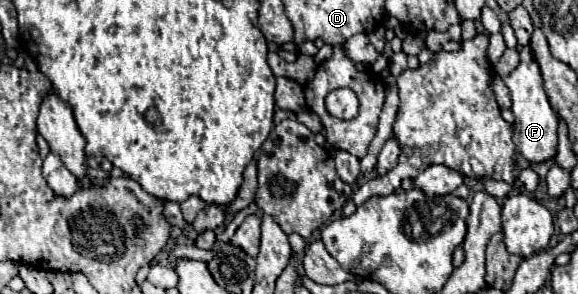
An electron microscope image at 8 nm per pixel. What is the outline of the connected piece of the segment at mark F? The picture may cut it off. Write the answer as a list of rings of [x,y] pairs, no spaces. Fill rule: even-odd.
[[[524,47],[520,51],[520,65],[504,79],[506,87],[510,89],[512,97],[512,113],[516,117],[514,121],[514,145],[516,151],[528,159],[530,163],[544,163],[556,157],[558,147],[558,117],[552,111],[548,97],[544,93],[544,81],[540,75],[540,67],[536,65],[536,59],[532,57],[530,47]]]

